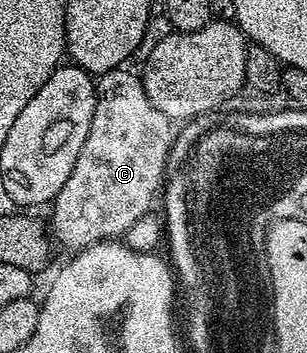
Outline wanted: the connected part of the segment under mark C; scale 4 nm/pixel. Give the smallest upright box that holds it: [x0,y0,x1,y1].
[51,66,174,253]

